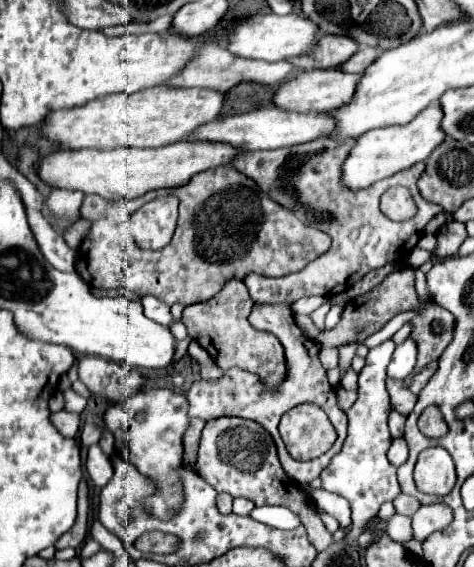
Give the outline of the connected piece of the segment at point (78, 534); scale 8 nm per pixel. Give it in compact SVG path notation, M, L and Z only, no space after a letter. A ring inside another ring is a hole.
M83 479L81 485L79 485L79 513L77 513L75 525L67 533L63 533L63 537L55 543L55 547L79 547L85 541L85 535L87 535L87 511L89 511L89 505L87 505L87 481Z

